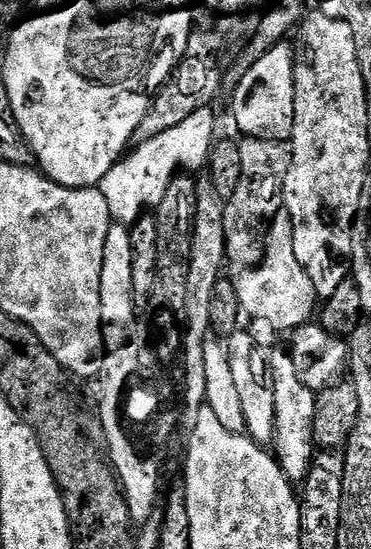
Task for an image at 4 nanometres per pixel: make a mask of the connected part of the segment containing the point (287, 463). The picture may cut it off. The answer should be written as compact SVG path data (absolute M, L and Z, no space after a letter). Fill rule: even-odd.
M283 350L283 352L275 353L272 351L269 356L269 363L271 365L271 376L275 379L273 382L273 398L277 398L277 422L275 423L273 450L277 455L284 476L291 481L292 485L299 486L307 479L311 462L314 460L317 451L315 435L313 434L316 393L311 392L309 386L305 386L305 382L301 382L301 378L297 374L297 366L293 366L290 351Z

